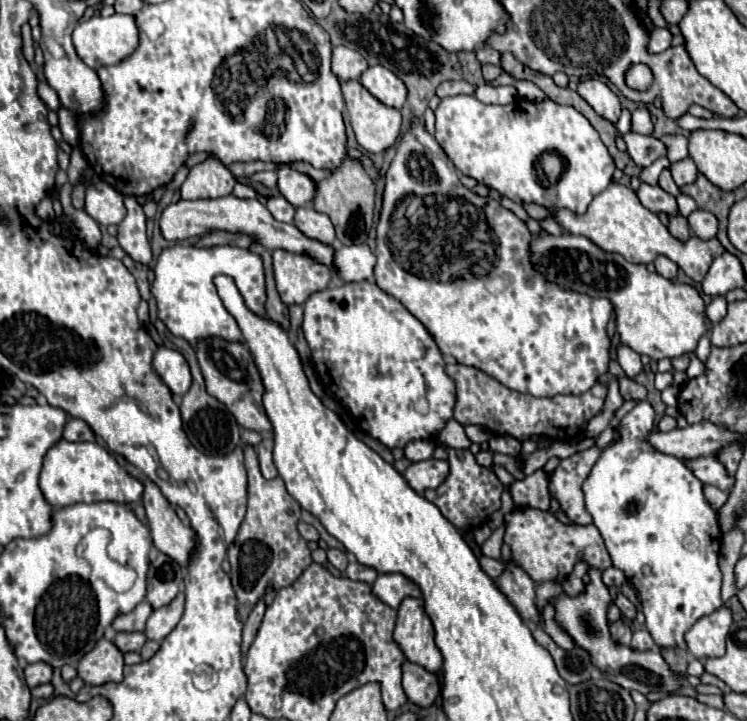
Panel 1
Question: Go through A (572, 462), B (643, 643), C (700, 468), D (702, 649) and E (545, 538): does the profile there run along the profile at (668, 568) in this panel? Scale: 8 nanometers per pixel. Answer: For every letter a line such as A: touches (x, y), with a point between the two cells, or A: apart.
A: touches (582, 489)
B: touches (650, 634)
C: touches (691, 472)
D: touches (696, 621)
E: touches (604, 542)

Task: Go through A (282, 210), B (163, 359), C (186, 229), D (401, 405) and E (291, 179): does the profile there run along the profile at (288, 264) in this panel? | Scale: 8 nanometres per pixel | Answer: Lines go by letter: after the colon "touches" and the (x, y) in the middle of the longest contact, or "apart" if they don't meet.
A: apart
B: apart
C: touches (305, 255)
D: touches (316, 291)
E: apart

